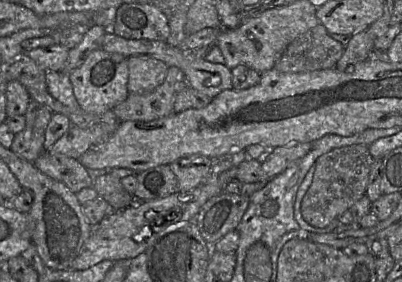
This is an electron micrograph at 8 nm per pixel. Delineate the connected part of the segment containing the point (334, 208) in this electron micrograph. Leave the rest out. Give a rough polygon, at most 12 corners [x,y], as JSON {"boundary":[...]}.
{"boundary":[[369,146],[315,162],[303,219],[325,228],[365,195]]}

